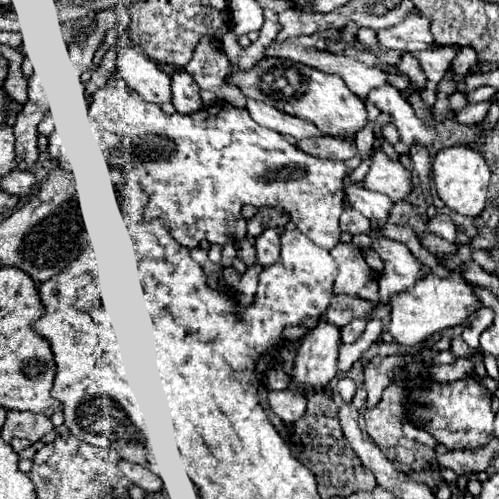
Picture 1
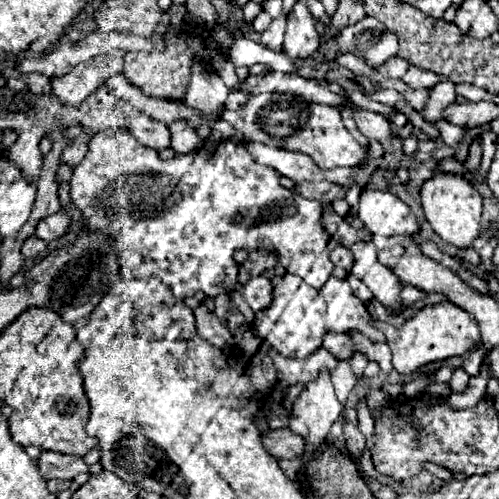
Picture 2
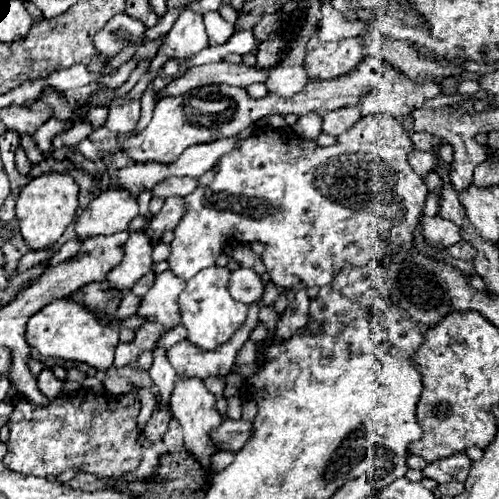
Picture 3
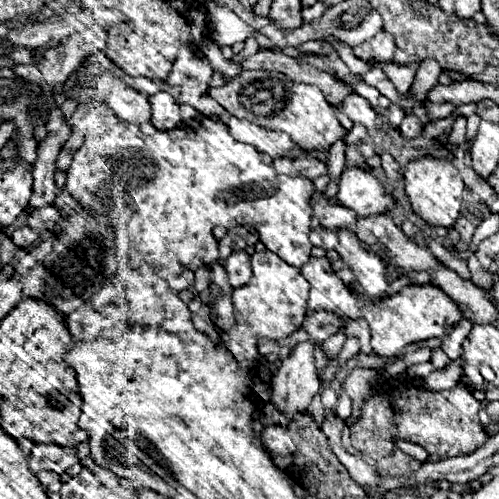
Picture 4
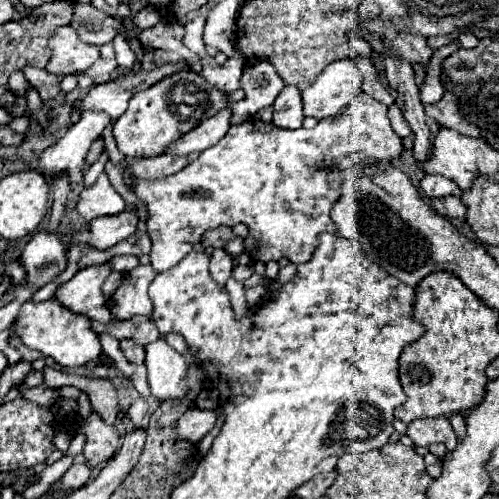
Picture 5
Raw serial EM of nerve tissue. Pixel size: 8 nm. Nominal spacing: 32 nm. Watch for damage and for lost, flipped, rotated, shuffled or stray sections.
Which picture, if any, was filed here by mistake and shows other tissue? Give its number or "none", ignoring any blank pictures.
none

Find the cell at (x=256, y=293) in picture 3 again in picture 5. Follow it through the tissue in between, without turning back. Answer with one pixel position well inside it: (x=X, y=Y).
(x=220, y=266)

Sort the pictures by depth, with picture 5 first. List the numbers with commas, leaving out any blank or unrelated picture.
5, 1, 4, 2, 3

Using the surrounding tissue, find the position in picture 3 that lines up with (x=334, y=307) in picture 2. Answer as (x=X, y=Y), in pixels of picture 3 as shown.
(x=168, y=301)

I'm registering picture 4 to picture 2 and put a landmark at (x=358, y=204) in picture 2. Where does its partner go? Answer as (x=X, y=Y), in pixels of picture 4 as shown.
(x=340, y=183)

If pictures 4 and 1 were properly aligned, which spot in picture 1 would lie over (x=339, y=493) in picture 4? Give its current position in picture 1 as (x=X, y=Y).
(x=351, y=480)

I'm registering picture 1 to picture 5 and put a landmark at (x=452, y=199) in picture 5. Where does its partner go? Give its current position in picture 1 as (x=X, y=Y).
(x=0, y=194)

